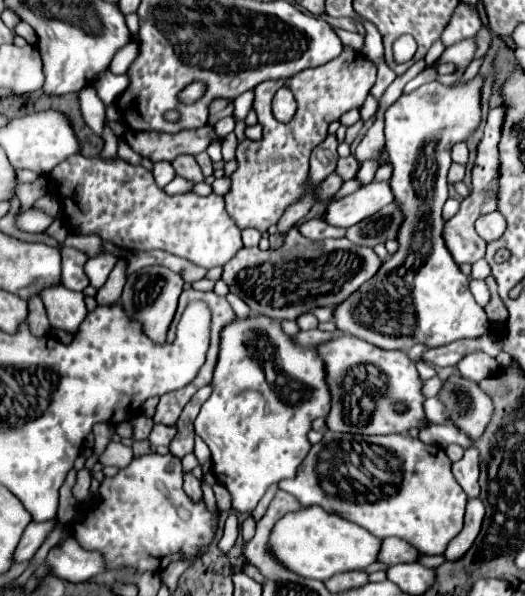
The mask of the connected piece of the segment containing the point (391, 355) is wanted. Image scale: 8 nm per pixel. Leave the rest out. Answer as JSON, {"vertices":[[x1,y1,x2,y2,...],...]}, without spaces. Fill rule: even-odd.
{"vertices":[[344,336,318,346,318,352,326,364,326,374,332,392,332,410,326,418,326,426,332,432,352,434,400,434,410,428,424,428,424,394,422,378,416,364,398,350,382,350,354,336],[372,396,374,408,368,414,366,398]]}

